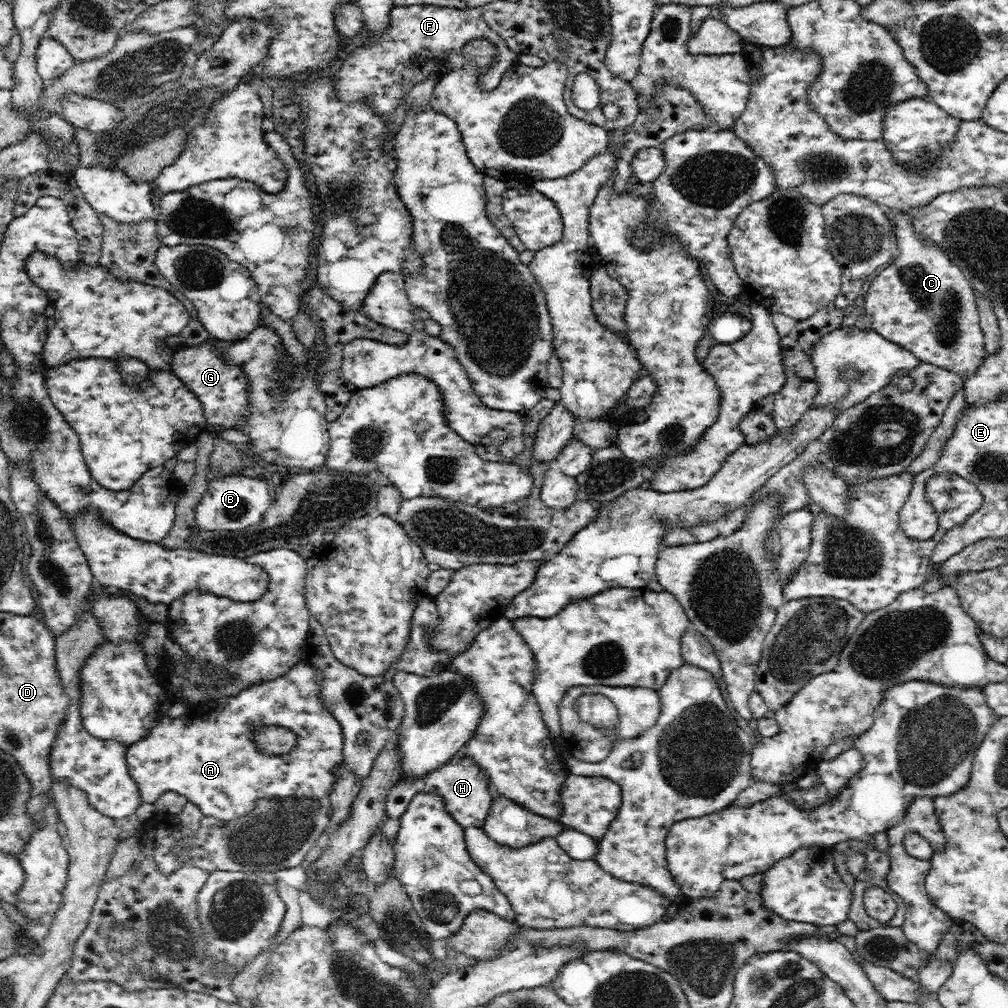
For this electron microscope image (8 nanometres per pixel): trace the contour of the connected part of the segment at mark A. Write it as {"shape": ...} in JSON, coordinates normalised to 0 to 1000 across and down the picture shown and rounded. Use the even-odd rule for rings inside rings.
{"shape":[[[298,655],[296,656],[282,671],[277,671],[274,675],[260,676],[258,679],[247,681],[245,684],[238,686],[233,690],[218,690],[206,694],[200,698],[192,699],[188,698],[185,700],[184,706],[176,712],[169,712],[166,709],[163,712],[159,712],[155,719],[153,719],[145,730],[142,730],[139,734],[136,734],[133,738],[130,738],[125,744],[125,757],[127,757],[127,767],[129,771],[137,777],[137,785],[139,785],[139,795],[142,797],[153,797],[157,794],[158,790],[161,790],[162,786],[173,785],[186,792],[186,796],[190,796],[204,810],[211,810],[216,813],[232,813],[232,812],[238,812],[238,810],[244,810],[248,808],[252,802],[254,802],[254,796],[256,792],[311,792],[315,794],[318,799],[318,804],[321,808],[328,808],[328,794],[326,793],[327,786],[329,786],[329,780],[331,780],[331,762],[340,756],[340,740],[341,729],[339,729],[339,719],[335,717],[335,714],[331,713],[329,706],[326,706],[322,699],[317,695],[317,683],[319,683],[319,675],[321,675],[321,668],[315,664],[315,662],[310,662],[306,658]],[[258,719],[274,719],[284,722],[288,722],[288,725],[294,727],[296,731],[296,738],[290,742],[288,747],[284,748],[264,748],[258,746],[251,735],[251,726]]]}

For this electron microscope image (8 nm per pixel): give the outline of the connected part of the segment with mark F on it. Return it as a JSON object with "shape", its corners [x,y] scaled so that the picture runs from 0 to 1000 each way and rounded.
{"shape":[[[391,6],[387,10],[385,26],[375,36],[369,36],[360,45],[345,47],[347,56],[332,74],[330,93],[344,103],[363,99],[372,113],[387,115],[414,81],[425,76],[436,80],[442,72],[456,67],[462,60],[458,53],[460,44],[468,38],[481,38],[494,51],[492,63],[474,77],[480,90],[488,90],[496,83],[504,67],[515,61],[515,54],[506,50],[502,41],[485,27],[477,7]]]}

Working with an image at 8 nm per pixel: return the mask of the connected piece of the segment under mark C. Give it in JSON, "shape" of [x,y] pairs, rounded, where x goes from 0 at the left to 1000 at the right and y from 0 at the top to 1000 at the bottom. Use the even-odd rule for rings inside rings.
{"shape":[[[885,211],[885,220],[888,224],[887,231],[890,237],[889,245],[891,252],[887,254],[884,262],[866,277],[858,292],[858,313],[864,318],[864,325],[871,329],[871,331],[874,331],[879,337],[884,337],[889,341],[895,342],[899,347],[905,349],[909,355],[912,355],[914,359],[928,361],[932,365],[937,365],[954,374],[960,375],[964,373],[964,371],[969,370],[969,367],[978,355],[977,333],[974,329],[974,324],[971,322],[971,308],[969,307],[970,303],[966,294],[966,287],[964,287],[964,280],[956,273],[950,263],[942,259],[940,253],[933,246],[933,243],[922,240],[919,236],[914,236],[911,232],[908,232],[904,215],[900,211]]]}

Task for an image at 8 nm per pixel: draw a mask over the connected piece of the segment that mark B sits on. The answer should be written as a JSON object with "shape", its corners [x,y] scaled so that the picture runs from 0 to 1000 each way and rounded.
{"shape":[[[229,470],[228,472],[220,472],[220,474],[214,474],[210,478],[205,478],[204,488],[201,490],[199,497],[193,504],[193,517],[194,524],[200,526],[240,526],[240,524],[246,524],[246,522],[252,522],[260,516],[262,508],[266,506],[270,499],[270,495],[267,489],[268,478],[261,475],[250,474],[243,471],[236,472],[235,470]]]}

